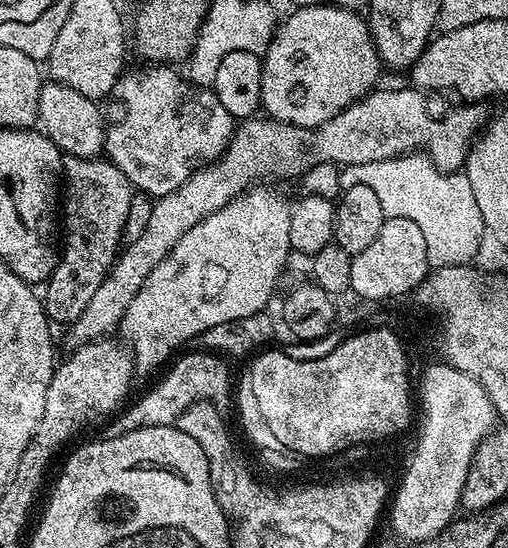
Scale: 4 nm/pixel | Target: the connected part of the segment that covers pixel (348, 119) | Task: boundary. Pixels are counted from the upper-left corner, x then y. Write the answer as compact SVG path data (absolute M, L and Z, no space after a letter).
M414 87L407 89L383 89L376 88L367 94L362 101L350 105L347 109L341 110L333 119L321 123L315 129L302 129L296 125L287 125L283 121L273 121L263 115L256 115L240 120L235 126L234 133L231 134L231 141L227 145L221 157L216 157L214 161L202 165L200 169L189 175L177 191L169 191L169 195L154 198L154 205L150 212L150 220L146 224L145 231L133 242L125 245L115 259L115 264L107 272L107 278L97 287L97 292L93 299L89 299L89 307L81 311L81 315L69 326L72 346L78 347L87 345L90 341L97 341L106 338L114 328L122 326L123 316L133 303L137 291L153 275L153 267L161 263L177 247L177 239L189 231L189 227L197 227L201 219L213 215L213 211L221 211L225 203L229 203L238 193L243 193L260 183L271 183L274 177L295 177L302 178L317 163L333 163L337 166L345 165L370 165L374 166L375 161L390 162L398 158L406 151L410 145L424 145L427 153L431 156L430 164L444 175L450 175L462 170L467 163L467 151L471 147L471 142L475 140L477 134L486 126L489 120L489 113L482 109L482 104L471 103L468 109L463 109L460 113L451 113L444 121L434 121L427 114L427 101L422 92Z

